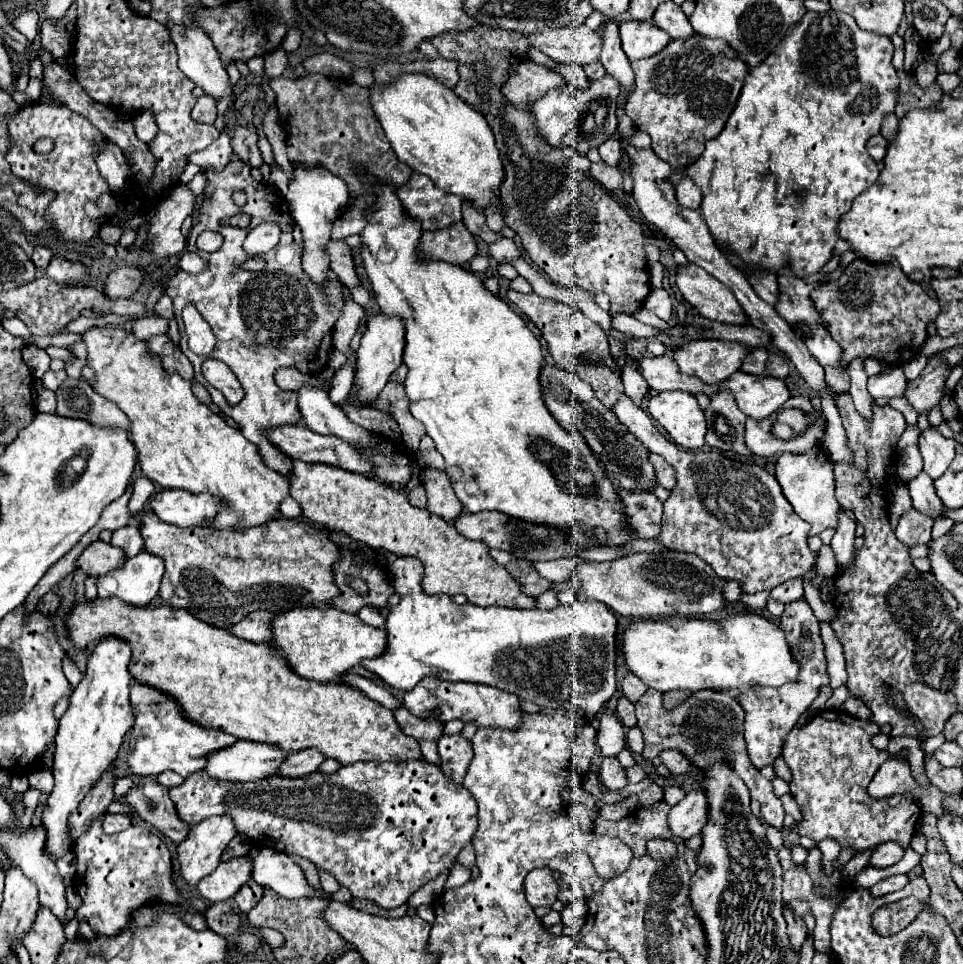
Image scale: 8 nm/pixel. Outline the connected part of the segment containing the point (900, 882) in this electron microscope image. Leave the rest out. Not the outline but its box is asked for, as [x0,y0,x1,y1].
[870,874,908,898]

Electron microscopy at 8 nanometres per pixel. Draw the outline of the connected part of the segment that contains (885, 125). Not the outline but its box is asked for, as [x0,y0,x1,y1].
[880,114,899,140]

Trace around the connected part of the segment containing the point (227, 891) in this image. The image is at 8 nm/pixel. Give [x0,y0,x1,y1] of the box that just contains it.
[198,858,252,902]

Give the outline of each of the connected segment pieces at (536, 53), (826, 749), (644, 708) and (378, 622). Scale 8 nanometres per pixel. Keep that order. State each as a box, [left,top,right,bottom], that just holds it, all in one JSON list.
[[526,48,556,68],[782,710,922,852],[636,690,784,830],[362,606,386,628]]

